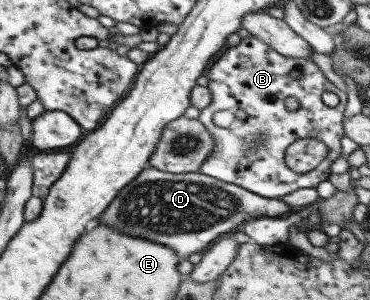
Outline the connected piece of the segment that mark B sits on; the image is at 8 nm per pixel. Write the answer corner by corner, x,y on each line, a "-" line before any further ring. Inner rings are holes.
247,35
246,37
243,37
239,40
238,44
235,46
229,46
226,47
226,50
222,50
220,54
218,54
218,58
214,59
214,62
211,62
206,68
205,73
203,74
208,82
206,84
206,89
210,91
210,97
212,97
210,104
206,108
203,108
201,111
199,111
197,119
198,122
201,122
204,125
204,128
211,134
211,149
208,153
208,156
202,161
202,164
199,166
199,173
205,174
206,176
209,176
210,178
217,178
218,180
221,180
222,182
229,182
234,183
236,186
242,187
244,190
249,190
251,193
258,194
259,197
264,198
273,198
273,199
280,199
285,194
290,194
290,192
294,192
294,190
298,190
298,188
316,188
317,184
320,184
322,180
327,180
327,176
330,174
330,164
332,161
334,161
338,156
340,156
340,143
338,140
343,136
343,124
342,124
342,112
344,110
344,106
346,104
346,93
342,92
342,90
337,90
332,83
330,83
324,75
322,75
322,71
318,69
315,63
312,61
309,61
308,59
301,59
301,58
288,58
285,56
282,56
281,54
278,54
275,50
272,50
265,42
262,42
259,38
256,38
252,35
-
292,69
298,69
300,72
302,72
301,79
298,79
298,81
291,79
288,76
288,71
-
323,92
332,92
334,93
338,99
339,103
335,107
328,107
320,101
321,94
-
286,98
295,98
296,102
298,102
298,107
293,110
286,110
284,107
284,100
-
220,110
242,110
244,114
246,114
246,118
243,120
235,119
231,122
231,125
229,125
227,128
222,128
220,126
216,126
214,122
212,121
212,116
216,114
216,112
220,112
-
299,138
315,138
316,140
319,140
322,142
322,144
326,145
327,153
326,156
319,162
318,166
316,168
312,169
308,172
308,174
296,174
295,172
292,172
284,162
283,154
285,153
285,148
292,144
295,140
298,140

